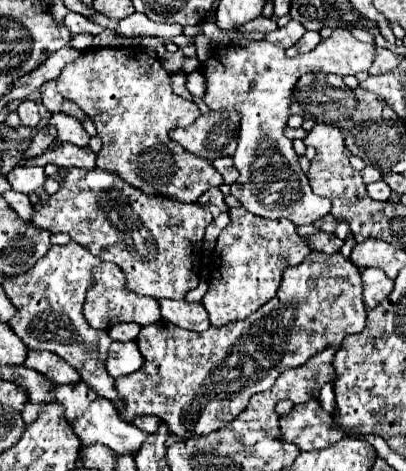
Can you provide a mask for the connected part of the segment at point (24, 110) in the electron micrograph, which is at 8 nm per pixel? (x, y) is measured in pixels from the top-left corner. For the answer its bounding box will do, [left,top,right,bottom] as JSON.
[17,101,41,127]

